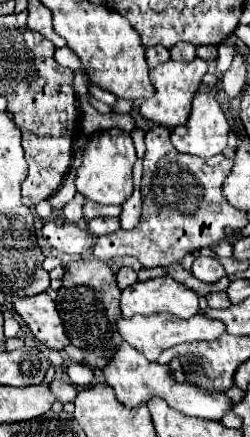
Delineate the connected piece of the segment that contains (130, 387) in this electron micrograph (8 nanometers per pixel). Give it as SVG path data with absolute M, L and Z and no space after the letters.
M127 343L119 345L119 351L115 351L115 355L111 357L111 363L107 363L103 367L103 375L105 375L107 385L111 385L111 389L115 391L115 397L129 409L135 409L141 403L147 403L155 395L163 397L169 403L169 407L173 407L185 415L213 419L213 421L221 421L221 417L233 409L233 403L229 401L229 397L225 393L205 393L205 389L199 389L197 385L177 383L171 375L169 365L159 365L159 363L147 361L137 349L133 349Z

